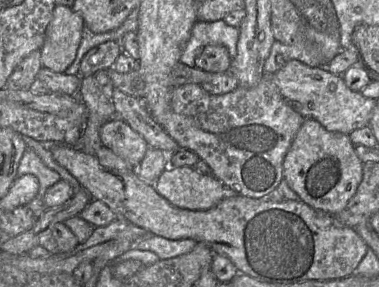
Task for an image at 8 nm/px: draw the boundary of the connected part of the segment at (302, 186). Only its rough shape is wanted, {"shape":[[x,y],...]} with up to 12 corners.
{"shape":[[307,118],[283,161],[300,200],[331,215],[363,175],[348,134]]}

